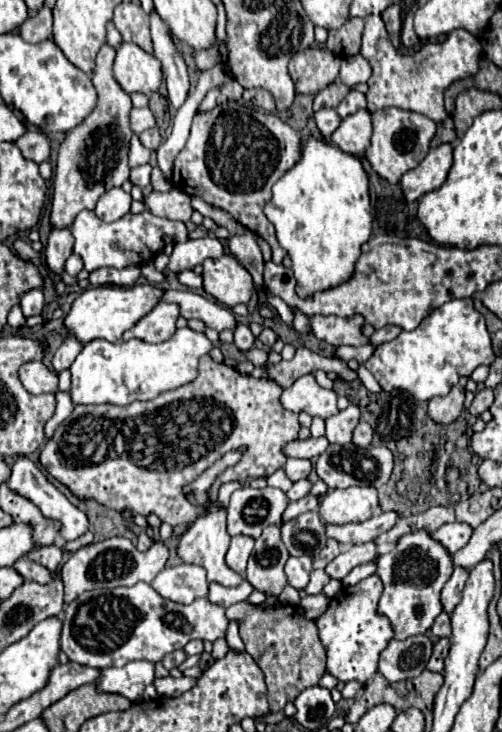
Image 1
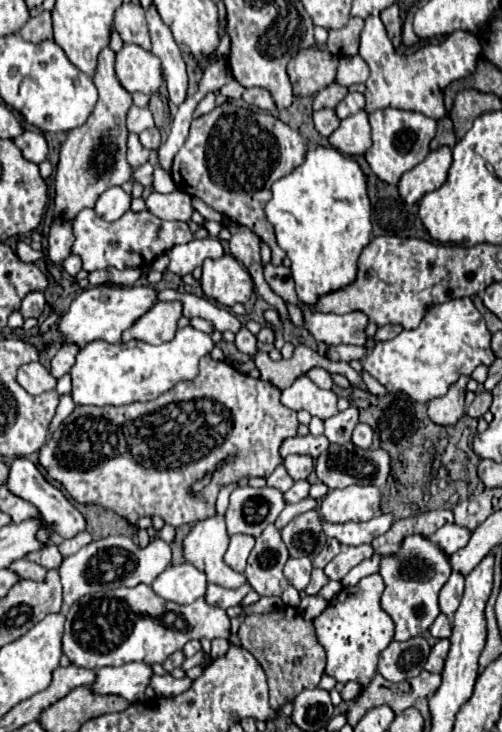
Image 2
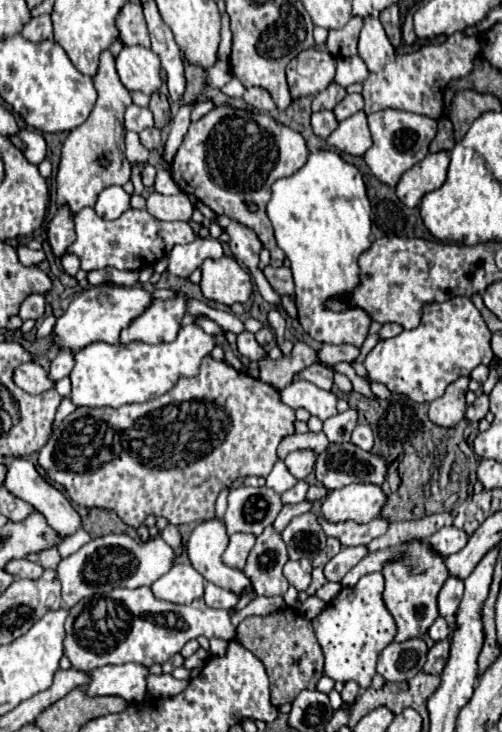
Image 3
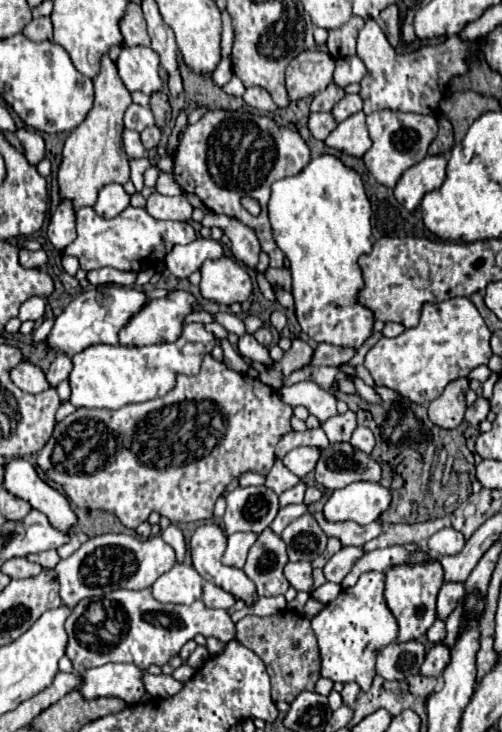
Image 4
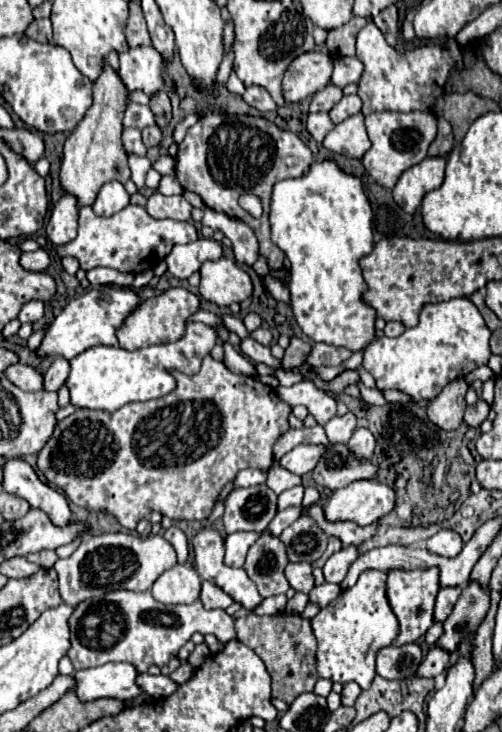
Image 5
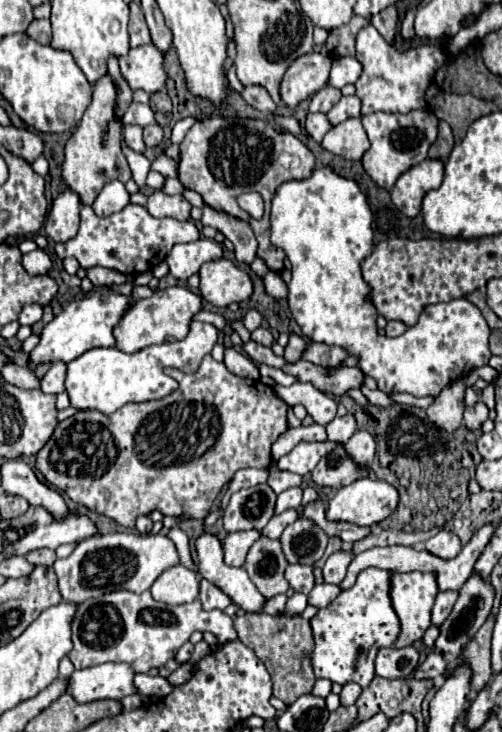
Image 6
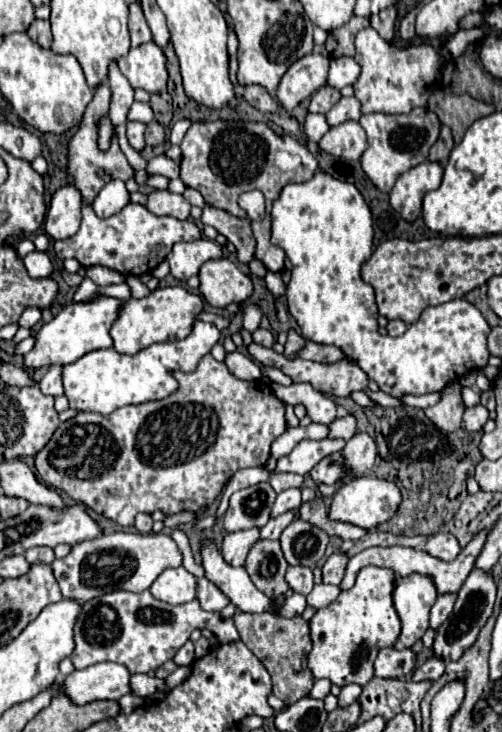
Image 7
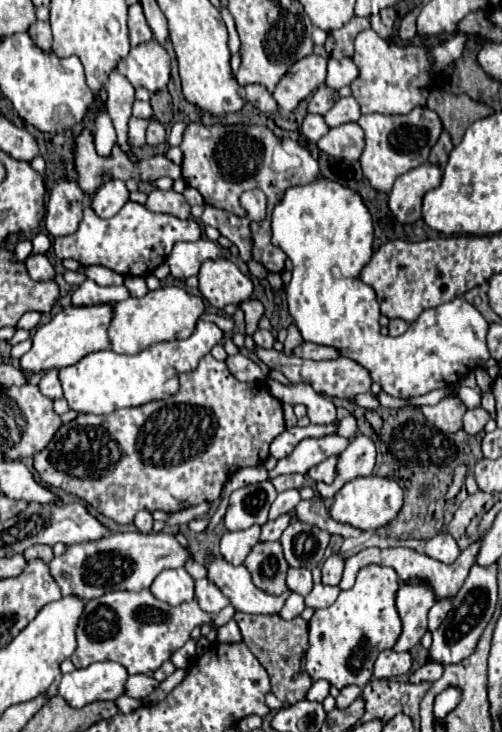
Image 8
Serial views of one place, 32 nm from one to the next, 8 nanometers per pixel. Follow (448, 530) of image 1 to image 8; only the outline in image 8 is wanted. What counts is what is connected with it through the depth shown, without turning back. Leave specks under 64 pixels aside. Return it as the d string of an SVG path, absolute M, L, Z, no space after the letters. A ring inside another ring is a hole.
M440 532L434 538L426 540L426 550L424 550L430 558L436 558L444 564L450 564L458 558L460 548L456 544L456 540L448 534L448 532Z

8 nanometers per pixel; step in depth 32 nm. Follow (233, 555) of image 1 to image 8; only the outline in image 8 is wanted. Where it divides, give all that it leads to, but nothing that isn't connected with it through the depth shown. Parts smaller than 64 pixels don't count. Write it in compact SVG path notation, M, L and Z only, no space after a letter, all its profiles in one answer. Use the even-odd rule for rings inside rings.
M252 526L240 532L226 532L220 542L220 554L226 562L240 566L244 564L248 552L258 540L260 540L260 526Z

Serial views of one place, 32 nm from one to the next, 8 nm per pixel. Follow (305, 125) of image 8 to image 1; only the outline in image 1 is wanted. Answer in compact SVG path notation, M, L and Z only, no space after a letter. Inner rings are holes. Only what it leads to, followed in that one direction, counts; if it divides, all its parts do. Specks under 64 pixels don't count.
M322 108L316 112L316 124L324 138L330 138L332 132L340 126L340 122L342 122L342 118L338 116L338 112L334 108Z

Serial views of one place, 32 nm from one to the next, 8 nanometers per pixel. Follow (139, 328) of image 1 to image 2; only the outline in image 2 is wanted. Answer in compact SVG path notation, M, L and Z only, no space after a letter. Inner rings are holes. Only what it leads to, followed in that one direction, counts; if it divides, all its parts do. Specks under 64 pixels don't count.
M156 302L142 318L134 322L132 328L128 328L122 334L122 340L142 340L148 344L162 344L174 338L176 334L176 322L182 316L182 304L180 302Z

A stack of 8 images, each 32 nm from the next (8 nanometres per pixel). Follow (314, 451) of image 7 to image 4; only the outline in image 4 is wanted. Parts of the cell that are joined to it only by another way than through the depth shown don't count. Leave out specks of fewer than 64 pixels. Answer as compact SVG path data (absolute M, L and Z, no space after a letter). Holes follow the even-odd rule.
M296 448L284 456L284 466L296 474L298 478L304 478L308 472L314 470L318 462L318 448Z

